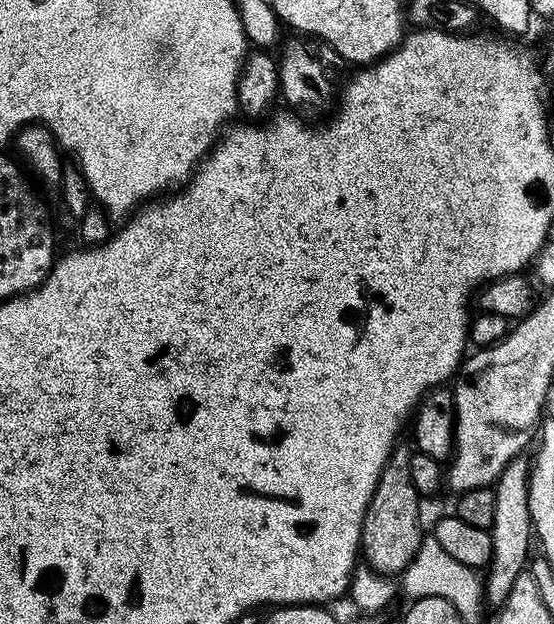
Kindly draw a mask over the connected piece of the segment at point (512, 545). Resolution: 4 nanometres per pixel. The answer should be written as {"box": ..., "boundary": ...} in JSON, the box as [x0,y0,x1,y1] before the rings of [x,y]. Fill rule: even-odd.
{"box":[485,457,529,607],"boundary":[[[526,457],[515,458],[501,472],[498,480],[493,484],[495,492],[495,507],[493,508],[493,524],[491,525],[491,539],[493,540],[493,556],[489,573],[495,578],[487,578],[485,582],[485,602],[488,607],[502,607],[509,592],[513,588],[515,578],[524,573],[529,566],[527,554],[527,534],[529,538],[529,519],[527,516],[527,476],[529,462]]]}

